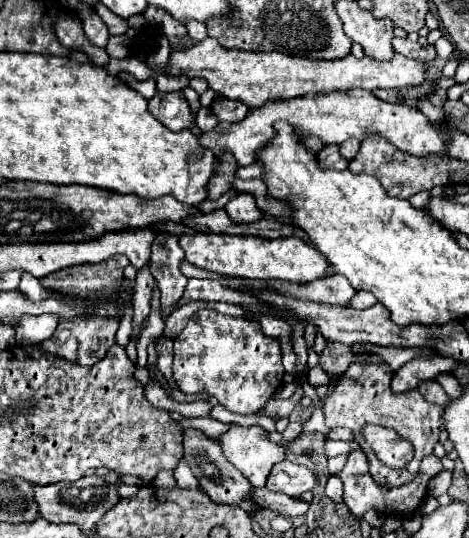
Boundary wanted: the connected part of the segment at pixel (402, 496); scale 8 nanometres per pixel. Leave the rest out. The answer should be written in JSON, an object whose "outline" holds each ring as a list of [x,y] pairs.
{"outline":[[[355,449],[345,467],[341,471],[337,471],[337,477],[343,481],[343,487],[345,487],[345,493],[343,493],[343,503],[349,507],[349,511],[355,515],[355,517],[361,517],[363,513],[367,513],[369,509],[375,509],[379,513],[415,513],[417,507],[421,505],[421,501],[427,497],[427,485],[429,485],[430,479],[433,479],[437,473],[441,471],[441,459],[435,457],[435,455],[429,455],[429,457],[423,457],[421,461],[421,467],[415,475],[413,481],[405,483],[405,485],[399,485],[395,489],[383,489],[383,487],[371,477],[369,473],[369,463],[367,463],[367,457],[361,449]]]}

